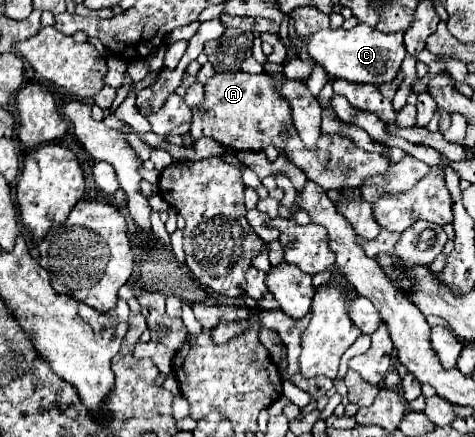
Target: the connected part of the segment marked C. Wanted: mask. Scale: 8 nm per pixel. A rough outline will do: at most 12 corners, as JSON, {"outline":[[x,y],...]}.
{"outline":[[320,30],[306,50],[332,78],[394,80],[400,32]]}

